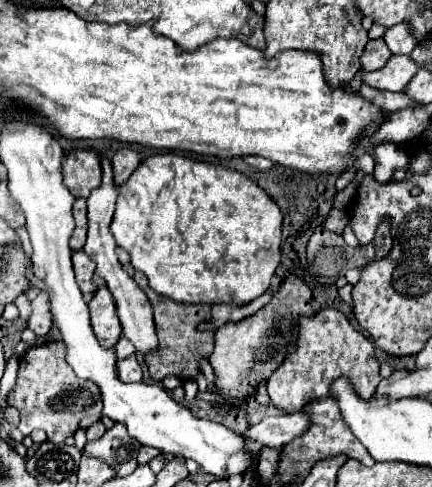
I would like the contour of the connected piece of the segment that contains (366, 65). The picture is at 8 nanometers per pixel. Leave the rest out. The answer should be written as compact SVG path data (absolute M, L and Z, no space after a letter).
M383 39L369 41L365 47L365 53L363 53L363 59L361 59L363 71L377 71L377 69L385 67L389 57L391 57L391 51Z

